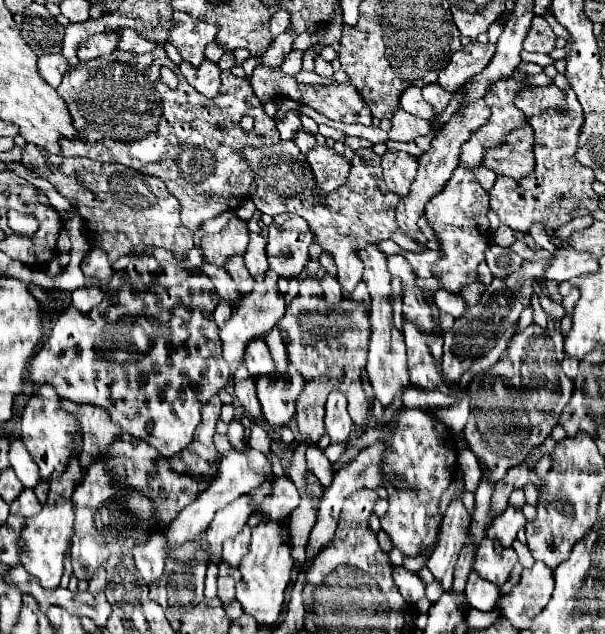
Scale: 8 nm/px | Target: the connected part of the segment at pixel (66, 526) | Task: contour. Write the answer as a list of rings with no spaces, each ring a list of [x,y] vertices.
[[[48,492],[47,504],[43,506],[43,510],[31,518],[27,518],[25,528],[21,532],[21,544],[23,544],[23,552],[19,556],[21,566],[33,574],[39,584],[45,590],[55,590],[61,582],[61,574],[63,574],[63,560],[65,560],[65,552],[69,548],[69,540],[73,534],[73,504],[71,496],[55,496],[53,492]]]

